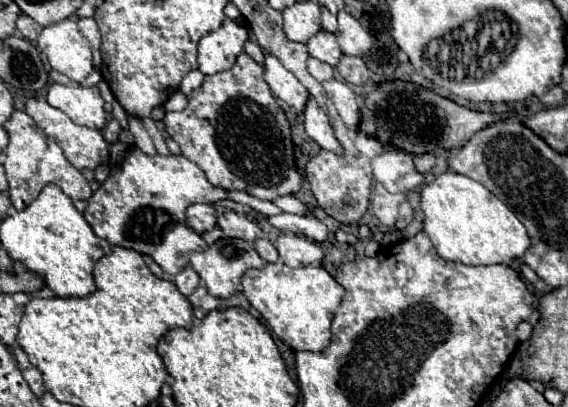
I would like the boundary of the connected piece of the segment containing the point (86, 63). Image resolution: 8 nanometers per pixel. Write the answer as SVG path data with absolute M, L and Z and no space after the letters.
M73 17L49 25L37 37L39 49L47 55L49 65L73 81L81 83L93 71L89 41L79 33Z

